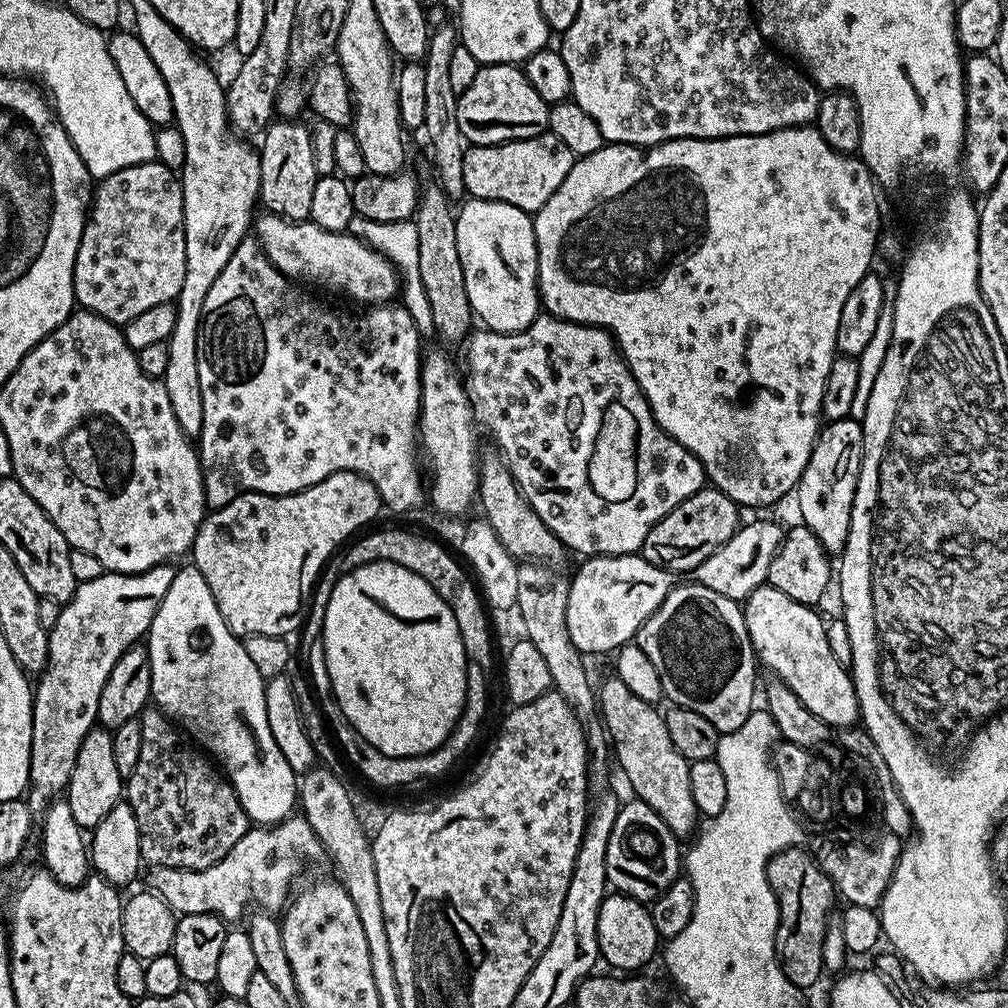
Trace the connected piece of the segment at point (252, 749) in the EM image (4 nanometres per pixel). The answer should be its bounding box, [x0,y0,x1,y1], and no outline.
[146,564,298,825]

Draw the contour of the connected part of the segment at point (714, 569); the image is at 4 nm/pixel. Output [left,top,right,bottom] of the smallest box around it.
[690,520,782,602]

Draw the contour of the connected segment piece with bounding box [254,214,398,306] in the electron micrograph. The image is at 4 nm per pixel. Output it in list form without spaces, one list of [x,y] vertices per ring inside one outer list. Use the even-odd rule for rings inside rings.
[[[264,214],[254,224],[254,236],[271,262],[282,275],[287,276],[293,282],[305,280],[308,284],[321,284],[324,288],[333,288],[352,300],[361,300],[361,305],[375,306],[393,299],[398,292],[398,273],[386,257],[380,252],[374,251],[368,244],[363,244],[359,238],[348,232],[331,232],[322,230],[322,226],[311,222],[297,222],[295,220],[283,220],[281,216]]]

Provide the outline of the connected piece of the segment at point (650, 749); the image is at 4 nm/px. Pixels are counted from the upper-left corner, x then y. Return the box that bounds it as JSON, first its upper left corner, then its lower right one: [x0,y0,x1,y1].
[598,678,698,838]

